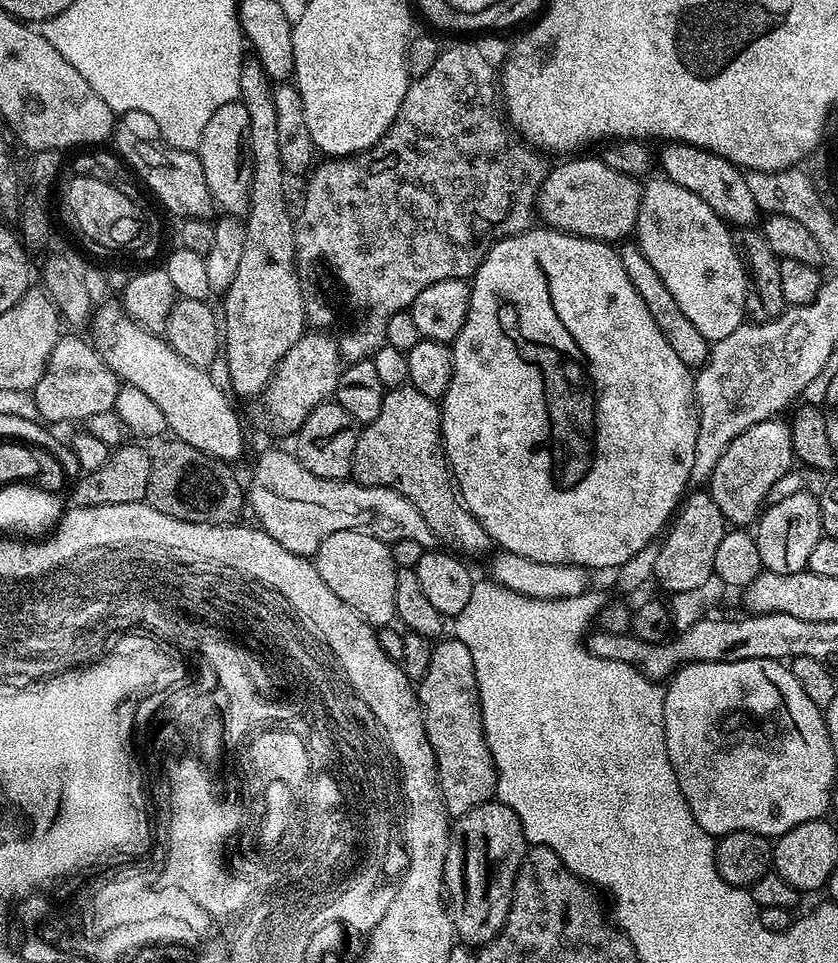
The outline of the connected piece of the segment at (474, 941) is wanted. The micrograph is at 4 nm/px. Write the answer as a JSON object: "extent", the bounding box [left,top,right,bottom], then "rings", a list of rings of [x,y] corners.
{"extent":[444,802,526,946],"rings":[[[489,802],[470,810],[451,825],[444,863],[444,886],[446,900],[450,905],[452,927],[455,935],[469,946],[489,944],[502,930],[508,920],[512,905],[512,889],[516,887],[516,874],[524,861],[526,841],[524,831],[514,814],[504,804]]]}

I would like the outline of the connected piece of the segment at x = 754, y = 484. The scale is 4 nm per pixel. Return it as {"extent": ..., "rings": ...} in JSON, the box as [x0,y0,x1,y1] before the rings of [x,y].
{"extent":[706,418,793,525],"rings":[[[773,418],[750,426],[750,430],[738,434],[738,438],[726,446],[726,454],[718,458],[718,466],[714,466],[706,488],[729,525],[755,525],[770,494],[770,486],[793,467],[792,429],[782,421]]]}

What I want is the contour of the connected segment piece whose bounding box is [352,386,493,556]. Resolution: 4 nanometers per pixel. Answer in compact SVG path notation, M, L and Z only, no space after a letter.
M411 386L387 389L382 398L382 410L378 410L378 418L374 418L374 422L363 425L360 437L356 443L356 453L352 459L352 476L357 484L369 484L375 488L392 488L396 492L402 493L406 498L410 498L410 502L414 506L418 506L422 518L426 518L426 526L430 526L433 537L435 537L439 543L441 540L441 542L444 543L441 545L443 545L445 549L451 550L456 554L465 554L464 552L469 552L470 555L476 556L479 552L486 551L487 548L491 549L493 543L486 534L486 530L478 522L478 518L474 518L474 514L464 507L458 495L458 489L454 483L452 469L448 467L448 458L444 454L444 435L440 432L440 409L441 405L437 403L437 401L431 400L426 394L422 394L419 390Z

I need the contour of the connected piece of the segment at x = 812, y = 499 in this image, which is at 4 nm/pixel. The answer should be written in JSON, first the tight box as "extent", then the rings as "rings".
{"extent":[754,490,820,574],"rings":[[[805,490],[785,498],[783,502],[768,504],[763,509],[754,528],[758,542],[758,554],[762,554],[764,568],[778,574],[794,574],[807,569],[810,553],[820,541],[820,501],[813,493]]]}

